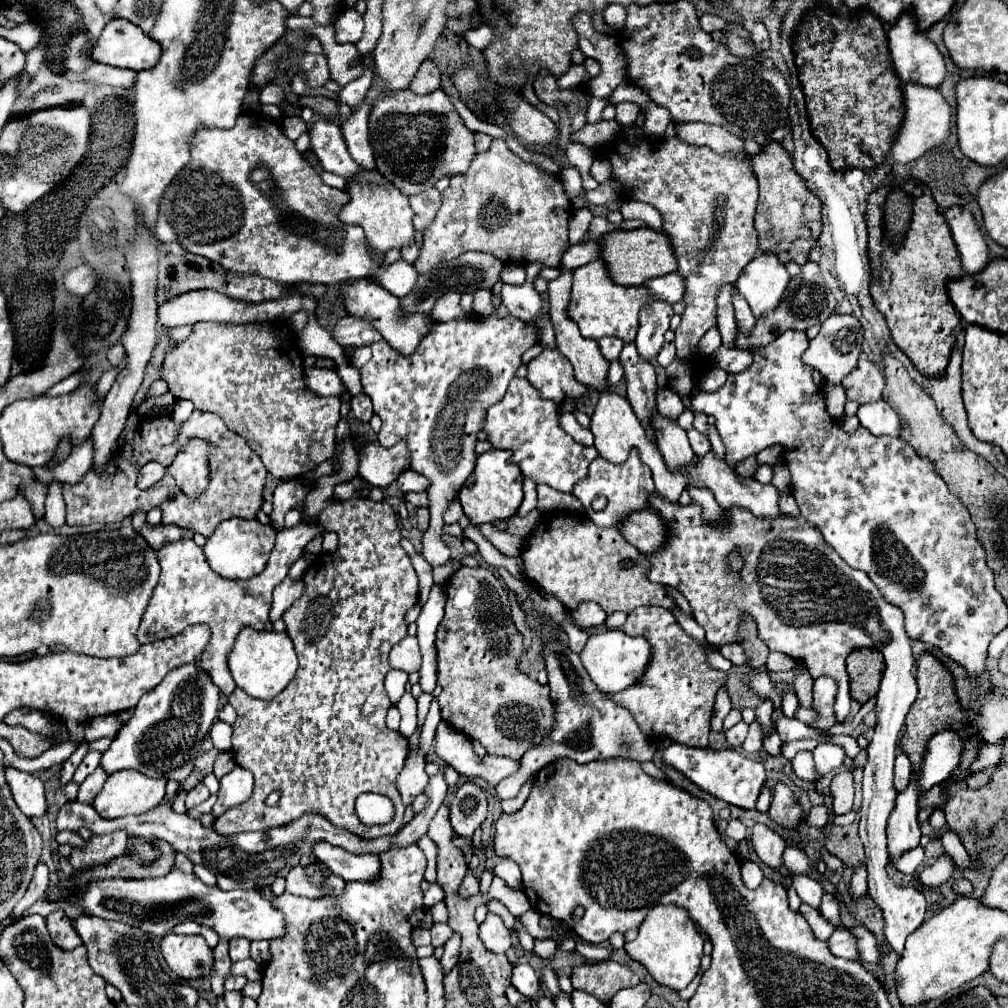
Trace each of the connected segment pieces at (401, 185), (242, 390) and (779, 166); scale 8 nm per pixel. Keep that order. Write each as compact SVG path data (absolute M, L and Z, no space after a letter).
M409 88L381 94L369 112L369 136L377 170L407 198L433 188L443 176L467 172L473 156L473 132L467 130L443 90L417 96Z
M197 322L193 334L179 342L163 360L163 380L169 384L169 392L176 399L191 400L196 409L213 412L223 418L226 426L249 442L249 446L261 456L267 472L275 478L295 478L315 470L323 460L331 458L333 436L339 422L341 402L337 396L321 398L307 390L303 382L303 356L293 364L291 348L283 340L269 332L271 324L219 324Z
M771 142L757 156L753 156L753 172L759 182L759 200L755 214L755 228L759 232L759 250L773 252L779 262L797 262L799 266L809 260L809 252L821 234L821 204L819 198L809 192L801 176L793 168L793 160L787 150Z

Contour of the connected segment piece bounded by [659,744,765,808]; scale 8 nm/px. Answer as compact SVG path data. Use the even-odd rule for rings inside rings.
M671 744L667 748L661 748L659 752L667 766L675 768L685 778L689 778L715 798L739 808L755 808L755 800L765 782L765 766L761 762L753 762L735 750L711 750L711 748L703 750L703 748L689 748L683 744Z

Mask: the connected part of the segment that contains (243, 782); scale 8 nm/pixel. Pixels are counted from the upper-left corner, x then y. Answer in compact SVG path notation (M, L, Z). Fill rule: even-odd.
M237 766L233 772L221 778L221 788L219 788L219 798L211 810L213 816L221 816L233 806L243 804L253 792L253 776L245 768Z

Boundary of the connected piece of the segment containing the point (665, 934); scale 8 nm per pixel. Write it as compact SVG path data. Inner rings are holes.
M677 904L655 906L639 926L637 938L625 944L625 952L633 960L641 962L659 984L665 984L673 990L683 990L699 970L699 960L703 956L703 938L685 908Z

